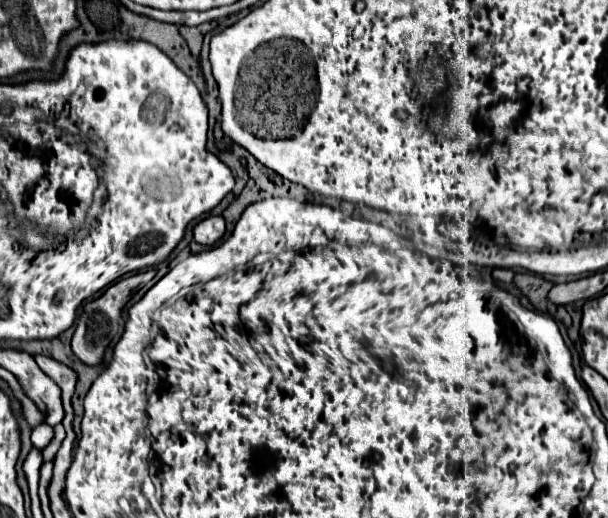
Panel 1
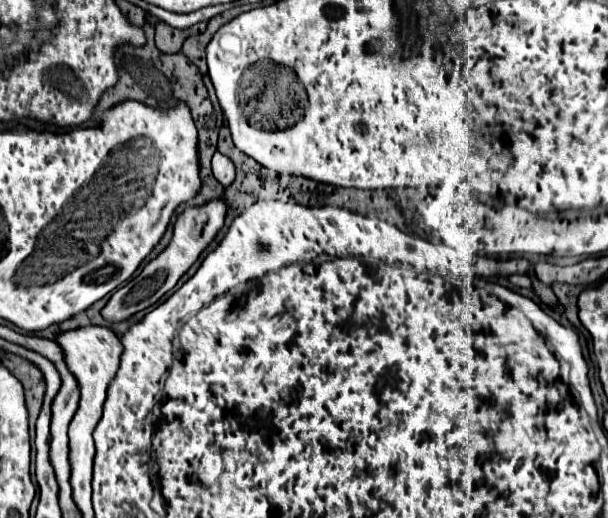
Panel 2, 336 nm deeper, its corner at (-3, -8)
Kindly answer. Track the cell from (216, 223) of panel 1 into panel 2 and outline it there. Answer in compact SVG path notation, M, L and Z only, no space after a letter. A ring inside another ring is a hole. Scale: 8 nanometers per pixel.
M223 200L207 202L205 206L187 208L185 212L181 212L175 222L175 232L173 232L169 246L157 258L153 258L149 264L145 264L145 268L135 278L131 278L125 286L121 286L119 290L113 292L109 302L103 306L101 316L109 322L123 322L129 316L133 316L135 312L145 310L145 308L153 306L155 302L159 302L161 296L165 296L169 290L175 288L179 278L193 266L193 262L199 258L199 254L209 246L209 242L223 228L225 212L227 212L227 206Z

